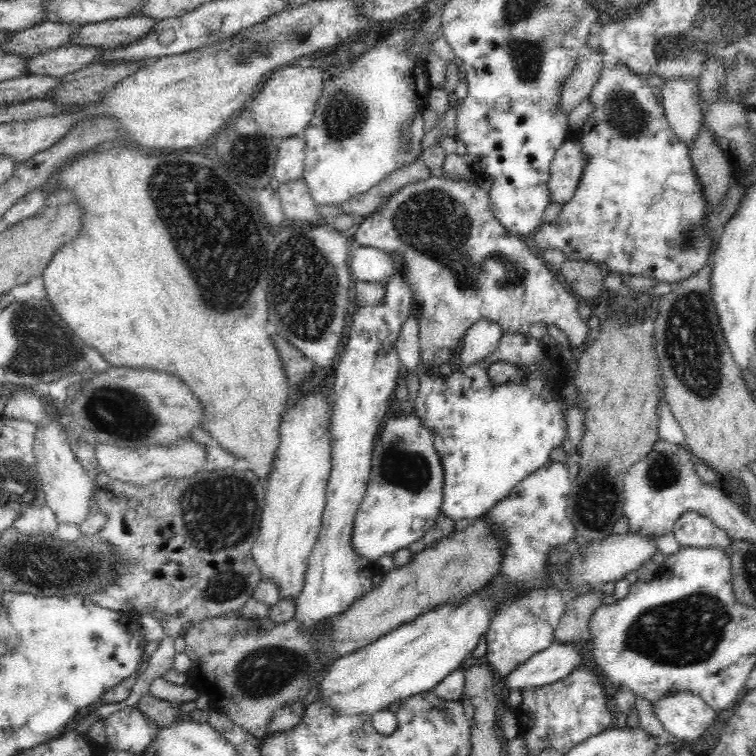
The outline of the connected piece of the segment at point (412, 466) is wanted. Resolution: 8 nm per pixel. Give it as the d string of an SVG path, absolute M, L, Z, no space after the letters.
M403 412L388 417L384 430L374 446L372 472L364 500L356 512L350 534L350 545L356 555L368 561L377 562L385 554L392 554L398 549L408 548L414 541L422 538L434 526L443 504L443 469L436 455L432 433L428 427L422 427L422 421L416 415L405 415Z

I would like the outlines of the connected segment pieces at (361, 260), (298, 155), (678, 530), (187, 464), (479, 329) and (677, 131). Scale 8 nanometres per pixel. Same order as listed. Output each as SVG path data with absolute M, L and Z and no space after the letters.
M370 246L355 247L352 250L349 269L353 277L362 282L384 281L397 273L391 258L383 250Z
M294 136L275 142L278 146L278 156L274 167L274 178L280 185L302 179L306 158L304 137Z
M695 511L683 513L674 522L671 532L681 547L710 548L721 546L730 550L730 538L710 519Z
M176 442L172 448L158 446L158 448L119 448L97 443L95 446L96 458L107 476L116 481L132 483L132 485L145 486L158 478L166 476L185 478L201 472L205 467L205 446L193 442Z
M482 319L472 324L464 334L455 367L463 369L488 358L499 347L502 335L502 327L491 320Z
M682 77L666 81L661 89L662 107L672 133L689 148L704 128L699 85Z

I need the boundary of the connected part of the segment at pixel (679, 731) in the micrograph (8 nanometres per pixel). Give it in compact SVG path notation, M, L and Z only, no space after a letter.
M678 691L655 702L652 707L658 721L664 725L666 736L675 736L679 743L698 743L702 734L712 726L717 714L698 695Z

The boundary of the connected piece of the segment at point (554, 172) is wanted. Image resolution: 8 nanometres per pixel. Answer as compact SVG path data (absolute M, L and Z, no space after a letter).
M568 139L555 152L549 166L549 203L563 205L574 196L584 170L584 155L580 151L580 141Z

